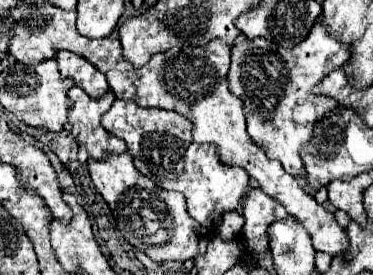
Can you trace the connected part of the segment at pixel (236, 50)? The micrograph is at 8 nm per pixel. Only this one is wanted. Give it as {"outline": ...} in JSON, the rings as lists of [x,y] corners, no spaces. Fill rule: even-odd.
{"outline":[[[315,23],[307,39],[291,49],[279,47],[269,39],[245,41],[231,49],[229,85],[243,101],[247,133],[269,159],[281,161],[283,169],[293,177],[305,171],[301,149],[311,141],[315,123],[339,107],[335,99],[313,93],[313,87],[331,69],[349,61],[349,57],[351,45],[345,45],[331,35],[323,23]]]}

